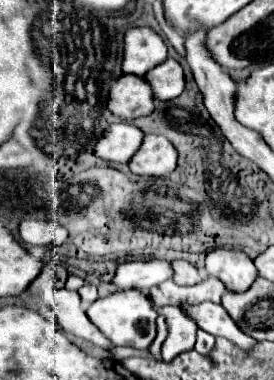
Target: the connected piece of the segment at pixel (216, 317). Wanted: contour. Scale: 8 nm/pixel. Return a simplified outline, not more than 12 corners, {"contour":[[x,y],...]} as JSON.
{"contour":[[214,302],[182,306],[212,336],[224,336],[244,352],[258,340],[244,334]]}

